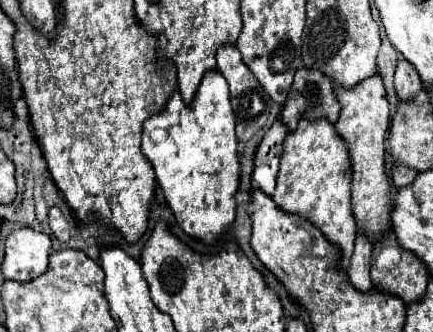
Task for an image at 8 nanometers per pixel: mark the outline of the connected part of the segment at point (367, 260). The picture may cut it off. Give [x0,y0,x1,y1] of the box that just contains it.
[347,236,373,292]

